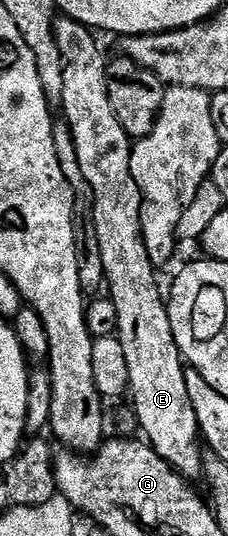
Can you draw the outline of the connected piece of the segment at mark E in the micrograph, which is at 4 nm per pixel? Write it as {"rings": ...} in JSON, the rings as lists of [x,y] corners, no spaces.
{"rings":[[[69,18],[55,19],[54,33],[60,46],[60,54],[64,58],[64,94],[60,111],[66,115],[63,116],[64,123],[70,127],[70,133],[76,142],[76,154],[80,154],[80,170],[84,170],[84,178],[88,178],[88,186],[92,186],[94,195],[92,218],[96,222],[96,234],[100,238],[100,258],[104,258],[108,299],[116,306],[118,318],[116,335],[124,346],[124,354],[127,355],[129,395],[134,396],[132,411],[137,414],[141,435],[145,437],[150,447],[167,460],[175,472],[194,482],[197,481],[197,476],[199,479],[204,472],[204,448],[200,443],[196,410],[192,410],[192,398],[188,398],[187,365],[183,361],[182,351],[176,346],[176,338],[172,334],[172,322],[168,318],[166,309],[168,300],[163,289],[162,292],[158,289],[159,273],[148,258],[148,250],[144,246],[142,195],[136,186],[136,178],[132,178],[130,161],[132,141],[124,126],[116,122],[116,114],[108,98],[106,81],[108,60],[107,57],[102,57],[102,52],[94,41],[95,33],[80,22]]]}

